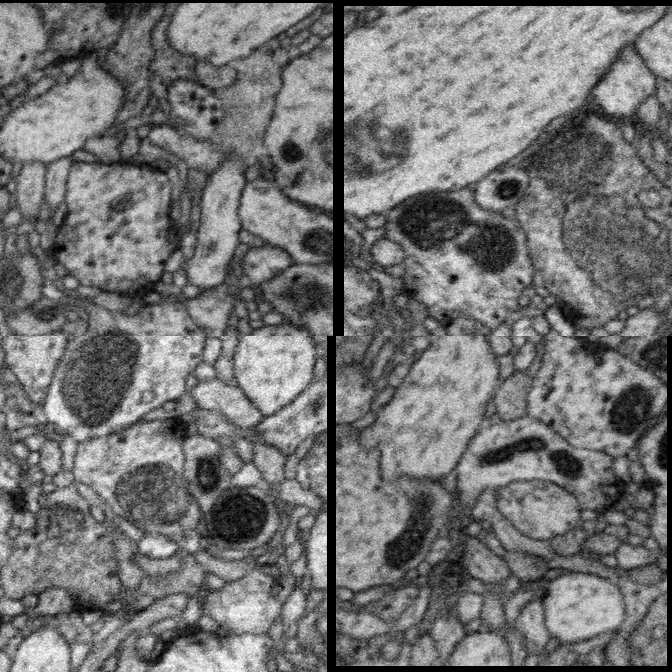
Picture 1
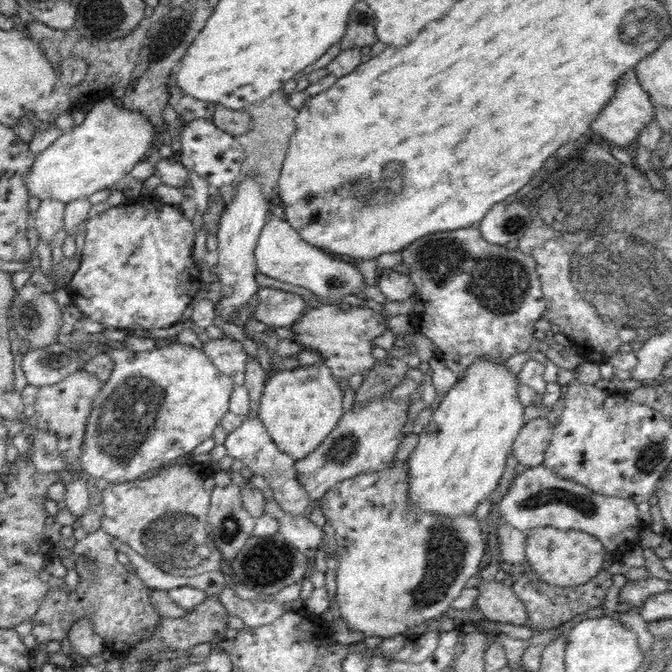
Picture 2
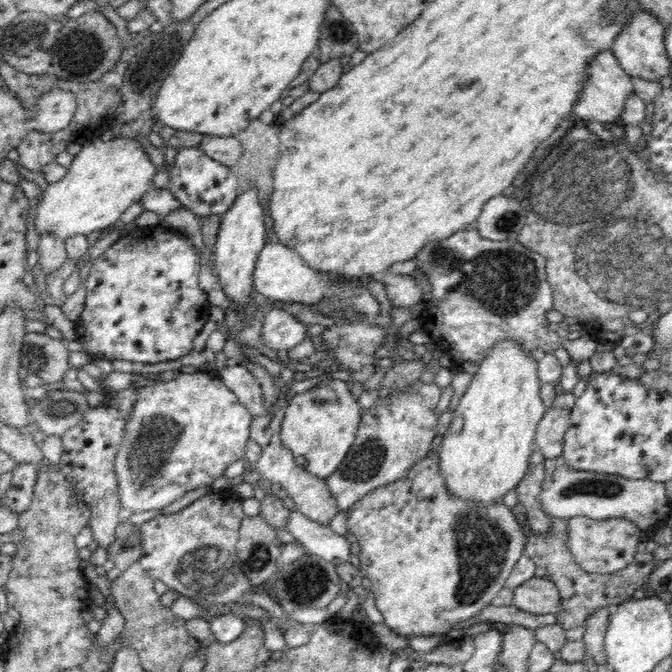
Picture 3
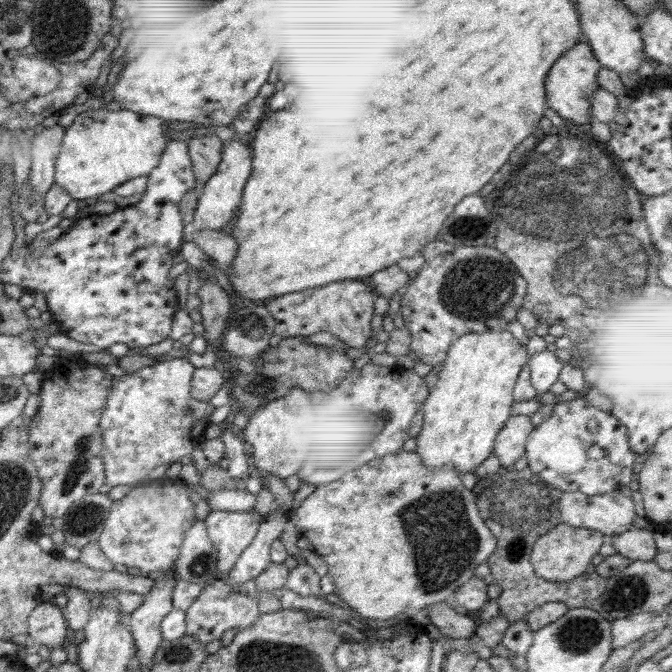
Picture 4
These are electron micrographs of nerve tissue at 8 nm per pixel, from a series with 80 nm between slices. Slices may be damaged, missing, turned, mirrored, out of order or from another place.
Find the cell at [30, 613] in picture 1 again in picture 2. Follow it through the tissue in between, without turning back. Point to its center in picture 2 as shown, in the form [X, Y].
[85, 642]

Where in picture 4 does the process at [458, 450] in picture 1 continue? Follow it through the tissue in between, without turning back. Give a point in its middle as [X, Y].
[473, 399]

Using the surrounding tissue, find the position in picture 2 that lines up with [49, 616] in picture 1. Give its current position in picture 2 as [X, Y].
[79, 664]

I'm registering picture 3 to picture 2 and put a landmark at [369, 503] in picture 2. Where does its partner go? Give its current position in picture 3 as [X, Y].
[399, 512]

